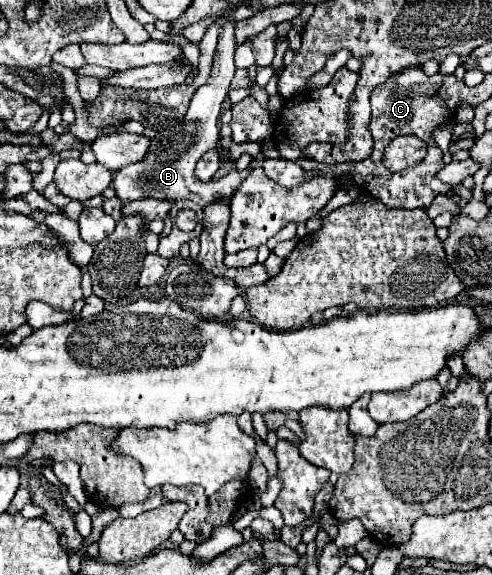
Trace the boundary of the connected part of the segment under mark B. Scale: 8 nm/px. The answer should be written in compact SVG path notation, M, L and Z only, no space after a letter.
M230 20L226 24L226 28L222 30L220 38L218 38L218 48L216 48L216 58L212 64L212 74L208 78L208 82L204 86L200 86L192 100L190 100L190 108L180 124L180 128L172 130L172 132L158 132L156 138L152 138L148 154L140 160L140 162L132 162L128 166L124 166L122 170L116 172L114 176L114 188L116 188L116 196L120 200L142 200L142 198L158 198L158 200L168 200L168 202L178 202L178 200L192 200L198 206L206 206L208 202L212 202L212 198L216 198L216 194L224 194L224 198L230 200L230 196L234 194L234 190L240 186L240 182L254 170L258 168L258 160L254 158L248 168L244 168L244 172L230 172L228 176L214 180L214 182L200 182L194 176L194 166L196 160L216 148L218 144L218 118L220 118L220 106L230 90L230 82L234 76L234 50L236 50L236 42L234 42L234 20Z

